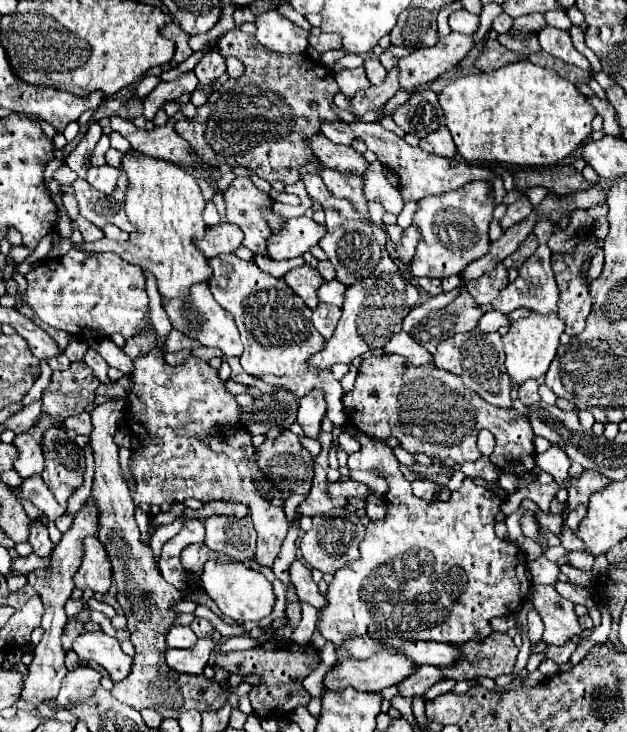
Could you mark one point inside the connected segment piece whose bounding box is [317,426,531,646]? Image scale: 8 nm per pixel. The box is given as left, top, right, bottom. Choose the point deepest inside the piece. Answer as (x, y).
(429, 570)

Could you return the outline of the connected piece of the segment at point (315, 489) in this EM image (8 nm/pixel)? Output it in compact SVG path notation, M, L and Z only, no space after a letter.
M315 466L315 476L313 476L313 486L311 492L307 494L307 498L297 506L297 512L301 516L315 516L315 514L323 514L335 506L339 506L339 500L331 498L327 494L327 474L321 466Z

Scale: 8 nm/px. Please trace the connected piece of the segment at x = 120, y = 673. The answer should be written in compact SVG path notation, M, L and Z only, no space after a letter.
M105 632L81 634L73 642L73 650L77 652L77 656L85 656L85 658L91 658L97 664L101 664L109 672L113 682L127 678L127 674L131 672L133 658L127 656L121 650L119 642L113 636L107 636Z

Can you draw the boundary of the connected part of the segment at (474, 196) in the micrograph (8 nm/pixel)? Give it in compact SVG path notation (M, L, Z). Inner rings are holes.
M471 182L451 194L421 198L413 216L413 226L419 228L421 238L411 262L413 276L447 278L461 274L465 266L481 258L489 250L489 222L493 220L495 202L489 198L491 186L487 182Z

